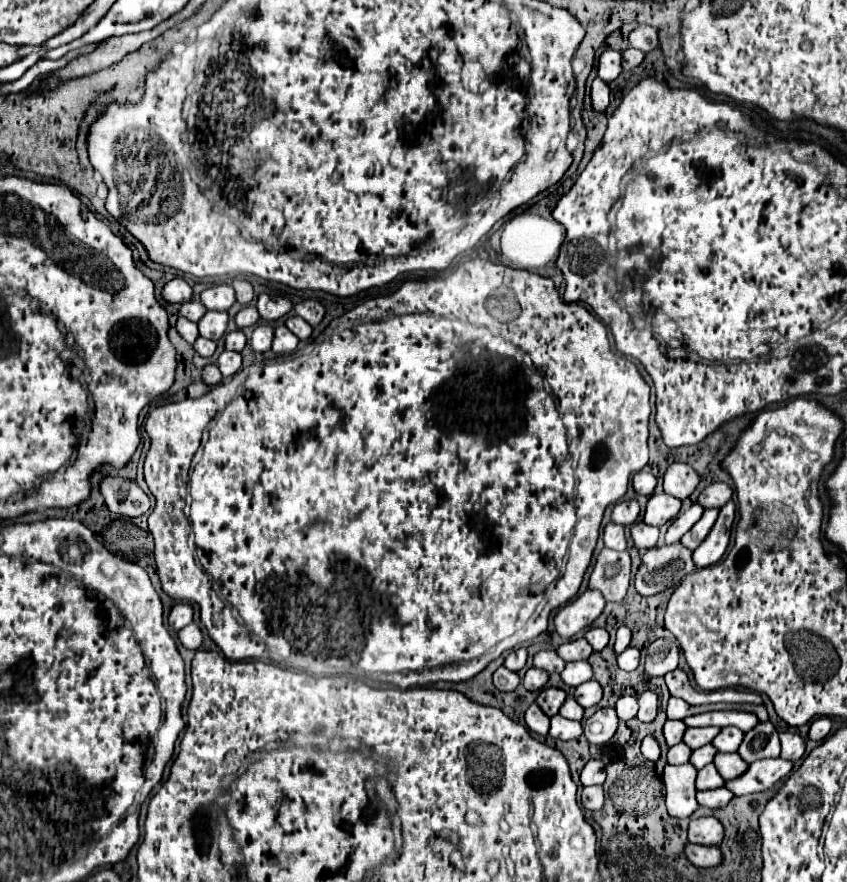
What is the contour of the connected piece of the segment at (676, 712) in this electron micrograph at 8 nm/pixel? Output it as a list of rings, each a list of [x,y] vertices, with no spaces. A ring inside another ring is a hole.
[[[669,698],[669,704],[667,704],[667,716],[669,718],[683,720],[683,718],[693,716],[693,714],[699,714],[699,712],[707,712],[707,708],[705,706],[689,706],[681,698]]]

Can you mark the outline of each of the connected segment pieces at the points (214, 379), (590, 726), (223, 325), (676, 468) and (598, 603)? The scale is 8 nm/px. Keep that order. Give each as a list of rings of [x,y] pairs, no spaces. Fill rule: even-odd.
[[[207,364],[203,368],[203,382],[207,386],[217,386],[221,382],[221,372],[219,372],[219,368],[215,364]]]
[[[599,708],[591,718],[585,720],[583,730],[585,730],[585,738],[591,744],[605,744],[609,742],[609,738],[615,734],[619,724],[617,712],[615,708]]]
[[[207,312],[197,324],[201,336],[209,340],[219,340],[227,330],[227,312]]]
[[[675,462],[665,472],[663,488],[665,488],[665,492],[669,496],[685,500],[687,496],[693,494],[693,490],[697,488],[697,484],[699,484],[699,474],[689,464]]]
[[[585,590],[565,608],[555,614],[555,630],[563,638],[573,638],[583,628],[589,628],[603,612],[605,598],[599,590]]]

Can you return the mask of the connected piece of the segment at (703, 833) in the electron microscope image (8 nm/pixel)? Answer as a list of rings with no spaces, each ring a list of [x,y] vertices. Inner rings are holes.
[[[697,818],[689,824],[689,842],[717,846],[723,838],[723,826],[717,818]]]

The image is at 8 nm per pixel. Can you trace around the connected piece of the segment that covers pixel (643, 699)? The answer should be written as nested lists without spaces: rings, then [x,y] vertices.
[[[647,690],[647,692],[643,692],[639,696],[639,714],[637,714],[637,718],[641,722],[651,722],[657,716],[657,708],[659,708],[657,694],[651,692],[651,690]]]

